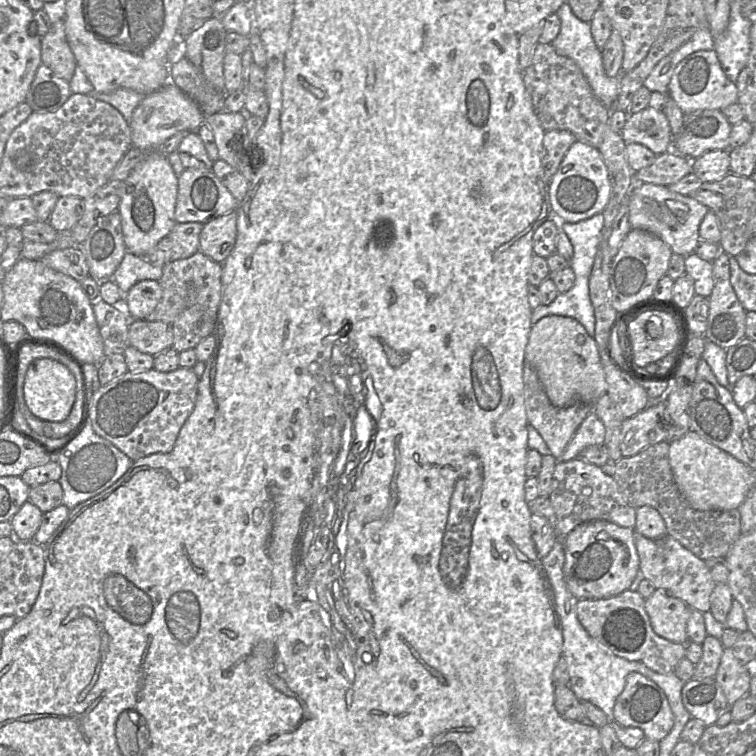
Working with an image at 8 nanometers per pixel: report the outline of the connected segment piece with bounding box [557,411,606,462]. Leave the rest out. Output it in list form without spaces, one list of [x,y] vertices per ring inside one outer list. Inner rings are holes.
[[[592,411],[577,428],[563,454],[557,462],[566,462],[580,457],[582,451],[591,445],[604,444],[605,426],[598,416]]]

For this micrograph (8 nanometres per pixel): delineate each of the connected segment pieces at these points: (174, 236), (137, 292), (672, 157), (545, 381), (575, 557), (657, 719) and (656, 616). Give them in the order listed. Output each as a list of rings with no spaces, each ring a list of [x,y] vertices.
[[[200,222],[176,223],[166,236],[171,244],[171,260],[188,258],[199,251]]]
[[[141,280],[127,293],[126,302],[134,319],[146,319],[162,297],[162,288],[157,280]]]
[[[674,150],[656,155],[655,161],[648,167],[634,173],[636,182],[669,186],[692,172],[691,160]]]
[[[548,315],[532,325],[525,349],[525,363],[536,371],[550,402],[559,408],[574,403],[593,406],[607,393],[607,382],[597,343],[575,318]]]
[[[592,521],[576,527],[564,542],[564,578],[570,592],[578,599],[602,599],[629,590],[640,570],[635,544],[635,530],[607,521]]]
[[[630,672],[623,691],[617,697],[613,709],[614,721],[625,727],[639,727],[646,739],[660,741],[671,731],[674,715],[663,690],[639,672]]]
[[[656,589],[645,600],[645,610],[653,631],[674,643],[687,644],[687,621],[690,607],[682,600],[670,597],[663,589]]]

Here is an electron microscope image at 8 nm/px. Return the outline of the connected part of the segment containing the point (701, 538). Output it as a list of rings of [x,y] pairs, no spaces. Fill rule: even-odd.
[[[669,442],[645,448],[634,456],[620,458],[612,476],[629,504],[634,508],[651,506],[662,516],[667,535],[702,560],[726,557],[742,535],[738,509],[700,511],[692,508],[681,495],[669,463]]]

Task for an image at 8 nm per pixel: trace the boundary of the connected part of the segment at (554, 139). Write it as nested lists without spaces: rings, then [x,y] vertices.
[[[550,130],[545,132],[542,166],[547,181],[550,182],[565,154],[576,140],[576,137],[566,130]]]

